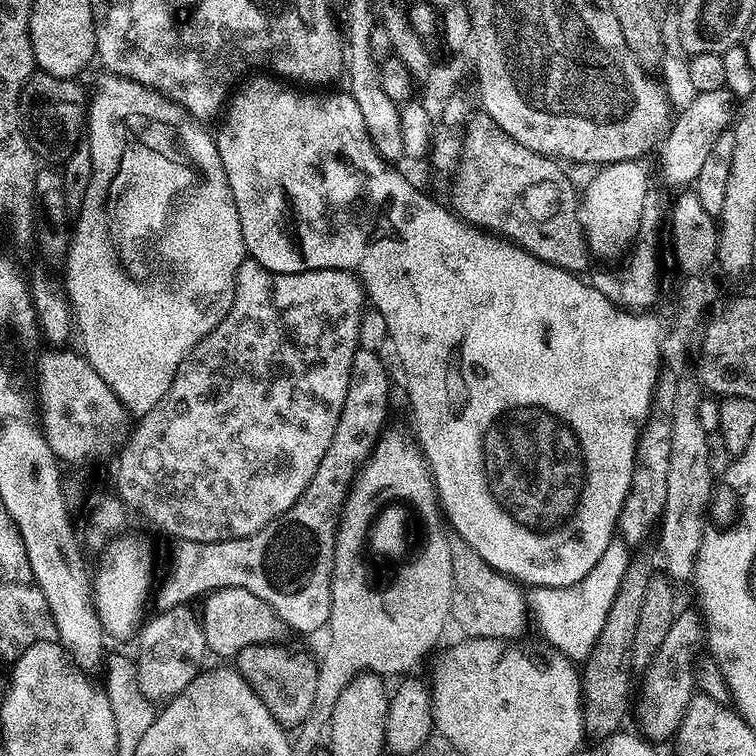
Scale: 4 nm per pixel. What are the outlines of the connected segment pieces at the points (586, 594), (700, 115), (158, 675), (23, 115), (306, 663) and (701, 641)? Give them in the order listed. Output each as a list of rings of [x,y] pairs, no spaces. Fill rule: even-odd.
[[[614,538],[610,546],[606,548],[605,553],[600,557],[597,565],[586,574],[586,578],[575,583],[574,586],[558,588],[531,587],[525,593],[525,605],[533,623],[536,622],[541,634],[547,639],[545,641],[551,647],[559,649],[568,659],[574,662],[583,662],[587,660],[588,655],[595,647],[605,622],[609,618],[610,608],[612,608],[618,590],[621,588],[622,578],[625,577],[625,572],[632,563],[629,552],[631,552],[629,545],[619,538]]]
[[[710,90],[697,92],[691,97],[693,100],[684,108],[684,113],[677,115],[668,131],[668,137],[660,143],[658,157],[660,156],[660,176],[675,190],[685,186],[695,185],[698,170],[706,163],[710,155],[710,146],[718,142],[718,134],[729,131],[730,116],[728,111],[732,108],[734,97],[727,90]]]
[[[180,605],[159,612],[139,631],[138,654],[136,653],[138,684],[142,694],[153,704],[162,704],[177,696],[205,665],[203,662],[208,651],[204,630],[199,617],[192,610],[189,605]]]
[[[35,71],[20,95],[20,126],[37,158],[62,162],[81,140],[86,122],[87,101],[84,88],[75,79],[63,80],[49,72]]]
[[[278,643],[246,646],[235,656],[234,667],[262,698],[262,702],[270,710],[270,714],[274,714],[276,721],[284,725],[285,729],[292,730],[304,721],[314,706],[320,666],[315,655],[312,657],[300,648]]]
[[[677,611],[669,634],[662,642],[652,664],[642,676],[646,694],[644,708],[652,712],[652,721],[648,724],[646,736],[653,745],[660,746],[663,740],[668,740],[671,736],[673,739],[677,735],[680,724],[684,721],[684,714],[688,710],[688,704],[692,701],[694,689],[698,684],[694,673],[698,668],[700,647],[704,648],[705,644],[706,624],[701,613],[699,611],[697,613]]]

